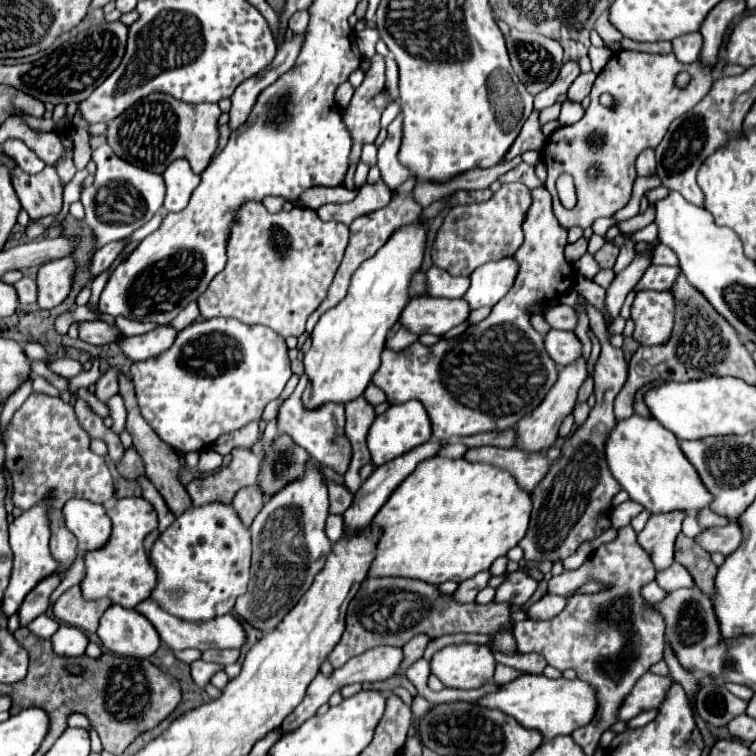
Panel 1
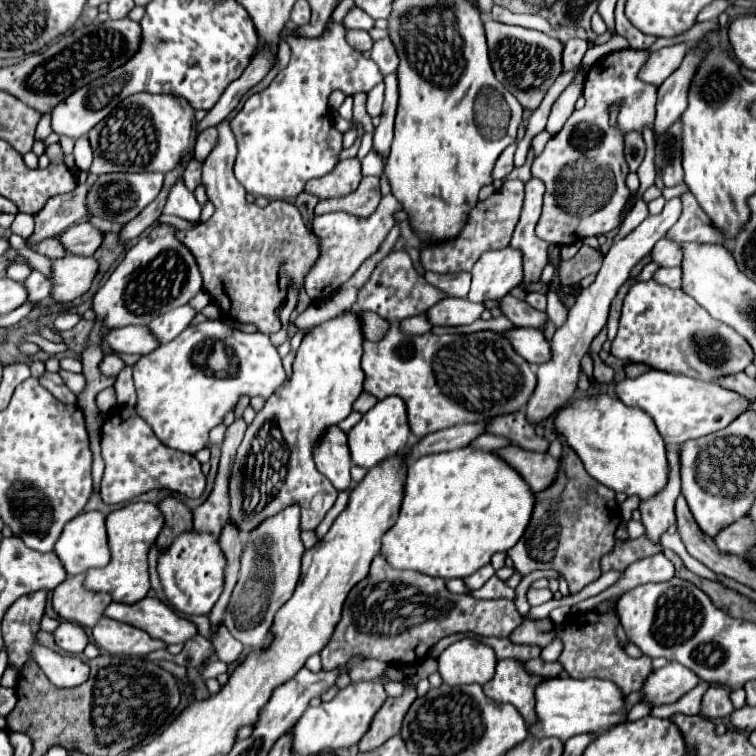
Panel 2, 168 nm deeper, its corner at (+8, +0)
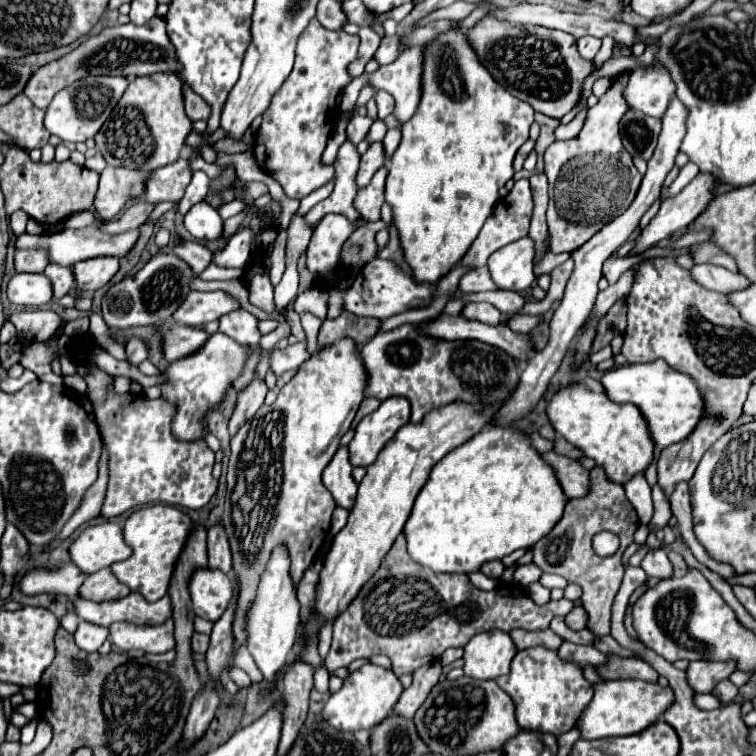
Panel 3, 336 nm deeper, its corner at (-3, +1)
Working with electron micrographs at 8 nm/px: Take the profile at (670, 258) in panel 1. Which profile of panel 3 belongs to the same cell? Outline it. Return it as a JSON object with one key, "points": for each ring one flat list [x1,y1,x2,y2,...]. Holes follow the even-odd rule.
{"points":[[701,243,701,245,695,245,693,247,693,257,697,263,713,263,713,265,721,265,729,271,739,271,737,269,737,263,731,255,727,255,721,247,717,247,715,243]]}

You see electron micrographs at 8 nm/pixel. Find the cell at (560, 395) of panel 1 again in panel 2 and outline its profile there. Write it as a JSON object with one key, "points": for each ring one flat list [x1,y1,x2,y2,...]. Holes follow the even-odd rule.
{"points":[[672,198,666,202,664,210,658,216,648,216,634,232,630,232,624,240,616,242,610,246,606,258,604,258,604,268,596,276,594,284,582,290,582,294,576,298,576,304,568,312,568,320,564,326,560,326,552,338,552,360,548,364,538,366,538,386,536,392,530,396,526,404,526,418,530,424,538,424,546,418,550,418,554,412,564,408,572,394,578,388,578,372,580,372,580,360,588,352,592,340,598,336,598,332,606,326,608,322,608,312,610,304,618,292,618,288,630,278,630,272,650,254,654,244,666,236,666,232,676,224,676,220,682,214,682,204,678,198]]}

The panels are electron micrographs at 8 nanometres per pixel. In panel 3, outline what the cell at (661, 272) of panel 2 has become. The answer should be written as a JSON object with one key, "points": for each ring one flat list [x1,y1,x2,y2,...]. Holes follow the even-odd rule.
{"points":[[695,265,691,269,691,273,695,275,697,283,703,283,703,287,711,289,711,291,719,291,719,293,731,293,731,291,743,291,751,285,751,281,745,275,739,273,731,273,725,267,717,267,717,265]]}

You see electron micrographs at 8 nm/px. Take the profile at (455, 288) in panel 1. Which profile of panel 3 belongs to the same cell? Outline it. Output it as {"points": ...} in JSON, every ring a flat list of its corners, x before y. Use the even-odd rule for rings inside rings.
{"points":[[477,267,461,277,459,289,463,293,479,293,479,291,495,291,497,285,493,283,487,267]]}

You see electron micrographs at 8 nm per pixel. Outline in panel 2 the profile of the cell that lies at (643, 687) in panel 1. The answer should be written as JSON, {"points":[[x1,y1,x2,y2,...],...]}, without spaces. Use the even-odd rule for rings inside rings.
{"points":[[670,662,660,670,652,670,650,676,644,680,640,688,642,702,652,706,672,704,686,692,690,692,698,682,700,680,698,676,694,676,694,672,690,672,682,664]]}

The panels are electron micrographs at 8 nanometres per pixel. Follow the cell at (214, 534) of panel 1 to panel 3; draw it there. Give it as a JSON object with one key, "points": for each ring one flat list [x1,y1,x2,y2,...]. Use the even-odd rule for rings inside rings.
{"points":[[199,569,193,573,189,591,195,615,215,623,233,597,233,581,221,571]]}

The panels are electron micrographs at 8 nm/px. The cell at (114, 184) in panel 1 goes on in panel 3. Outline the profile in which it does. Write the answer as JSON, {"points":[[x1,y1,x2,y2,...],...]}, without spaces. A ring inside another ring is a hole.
{"points":[[183,155,175,163,169,163,151,175,151,179,147,181,147,191,141,199,147,199,151,203,161,203,161,201,177,203,185,195,191,177,193,171,189,167,189,161]]}

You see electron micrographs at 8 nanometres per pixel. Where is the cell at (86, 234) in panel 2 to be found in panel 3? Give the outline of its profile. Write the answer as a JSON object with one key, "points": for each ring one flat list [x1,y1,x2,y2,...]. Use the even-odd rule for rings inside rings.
{"points":[[139,201,139,203,131,205,119,221,107,221,107,223,103,223,101,231,119,233,119,231,131,231,131,229,137,229,137,227,141,227,143,223,147,223,147,219,149,219,153,207,155,207,153,203]]}

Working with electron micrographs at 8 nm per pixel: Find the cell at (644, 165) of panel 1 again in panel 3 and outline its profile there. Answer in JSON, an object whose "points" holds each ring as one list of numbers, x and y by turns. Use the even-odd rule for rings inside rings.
{"points":[[629,109,619,123,621,129,621,139,623,147,637,157,651,159,655,147,657,147,657,137,661,133,661,119,643,115,641,111]]}

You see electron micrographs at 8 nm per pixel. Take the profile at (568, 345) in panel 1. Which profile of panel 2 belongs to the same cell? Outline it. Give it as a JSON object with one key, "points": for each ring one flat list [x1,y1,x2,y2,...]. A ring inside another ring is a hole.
{"points":[[512,328,510,332,504,332,512,340,512,346,520,356,530,360,530,364,544,364,552,360,552,344,546,340,542,330,538,328]]}

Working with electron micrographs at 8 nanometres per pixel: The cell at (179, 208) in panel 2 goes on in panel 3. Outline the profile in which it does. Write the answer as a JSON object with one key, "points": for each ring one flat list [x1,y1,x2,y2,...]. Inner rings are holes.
{"points":[[201,201,189,209,185,215,185,229,199,243,211,243,221,239,223,235,223,219,221,215,207,203]]}

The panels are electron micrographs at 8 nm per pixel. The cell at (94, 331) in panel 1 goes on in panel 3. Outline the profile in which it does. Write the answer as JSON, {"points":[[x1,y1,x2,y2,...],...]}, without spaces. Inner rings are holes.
{"points":[[161,325,159,329,165,339,165,359,177,361,187,355,195,355,199,347,205,345,207,333,197,327,185,327,185,325]]}

